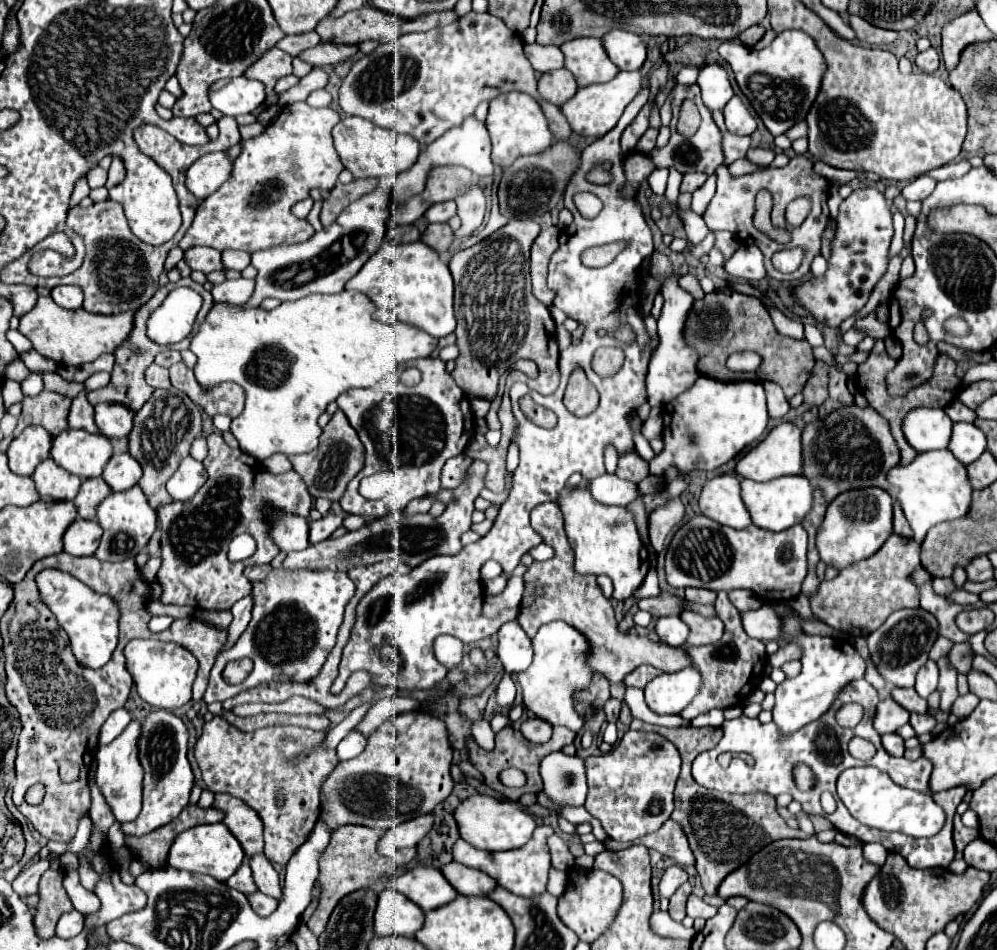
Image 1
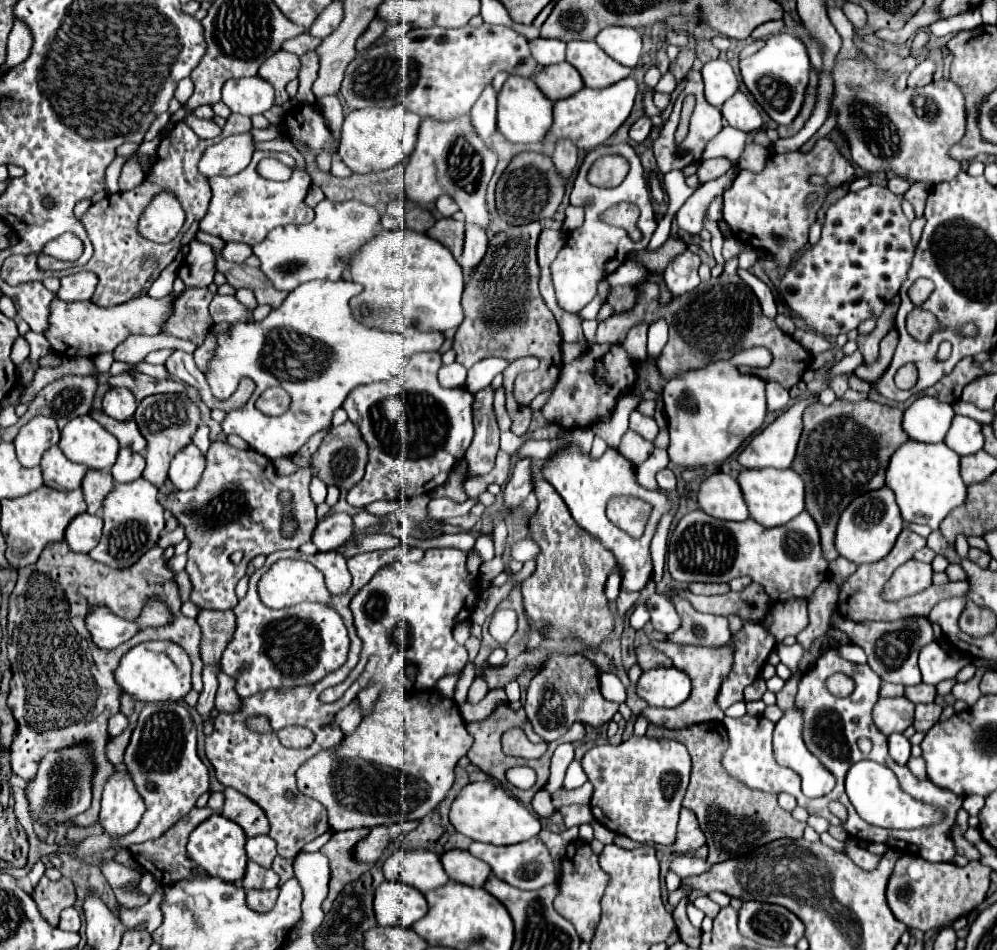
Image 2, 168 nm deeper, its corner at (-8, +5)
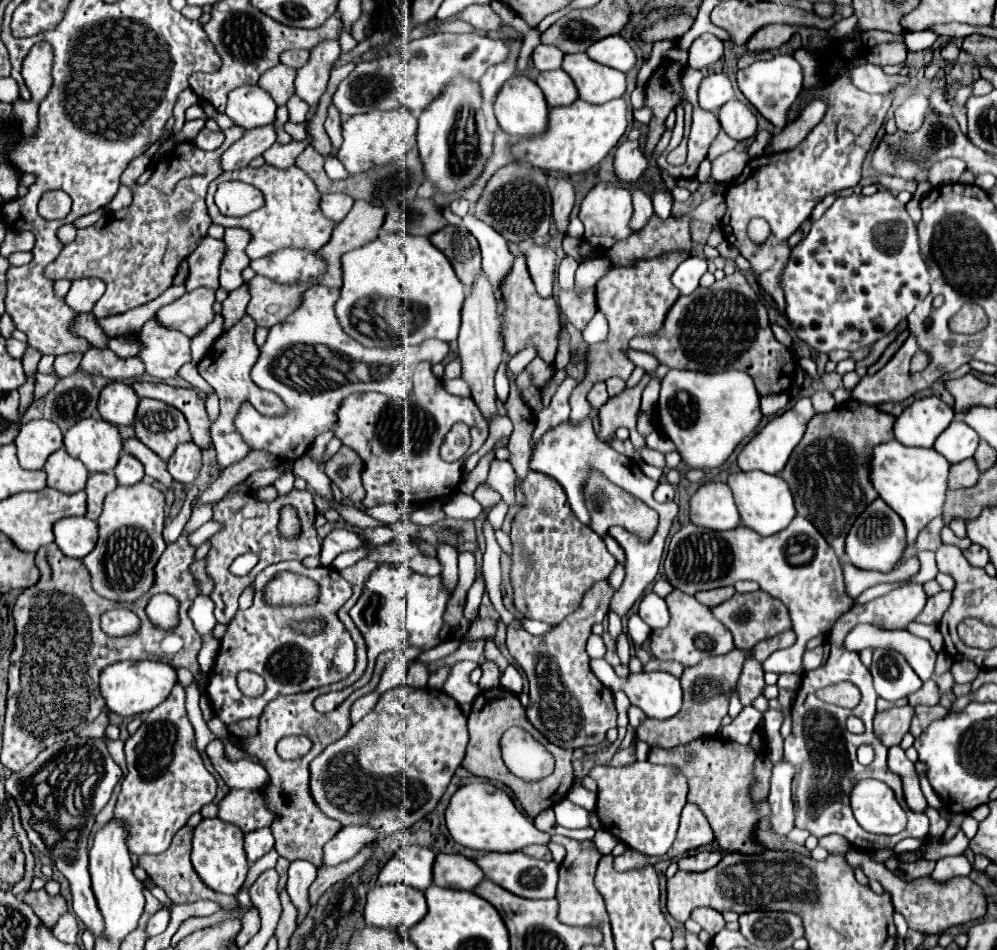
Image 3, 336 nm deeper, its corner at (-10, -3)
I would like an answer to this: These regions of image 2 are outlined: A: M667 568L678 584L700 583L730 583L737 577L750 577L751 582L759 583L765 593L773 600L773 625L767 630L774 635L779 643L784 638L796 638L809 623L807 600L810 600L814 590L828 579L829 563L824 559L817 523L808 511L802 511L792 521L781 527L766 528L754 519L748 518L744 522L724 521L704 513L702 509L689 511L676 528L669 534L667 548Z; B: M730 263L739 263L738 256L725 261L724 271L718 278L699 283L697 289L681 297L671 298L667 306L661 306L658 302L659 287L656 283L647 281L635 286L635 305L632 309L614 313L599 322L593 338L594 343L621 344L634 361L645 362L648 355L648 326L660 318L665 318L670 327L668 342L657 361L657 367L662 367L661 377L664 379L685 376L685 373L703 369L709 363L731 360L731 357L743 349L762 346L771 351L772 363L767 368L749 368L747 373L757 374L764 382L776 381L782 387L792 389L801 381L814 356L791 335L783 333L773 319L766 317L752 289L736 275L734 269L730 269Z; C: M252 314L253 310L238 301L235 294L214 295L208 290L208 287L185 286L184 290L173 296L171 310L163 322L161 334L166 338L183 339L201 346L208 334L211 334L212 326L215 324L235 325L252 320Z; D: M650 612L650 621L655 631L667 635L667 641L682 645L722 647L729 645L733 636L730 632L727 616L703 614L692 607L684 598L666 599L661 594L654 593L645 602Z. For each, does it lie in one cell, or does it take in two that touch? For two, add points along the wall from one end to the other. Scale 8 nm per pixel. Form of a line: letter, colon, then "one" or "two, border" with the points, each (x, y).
A: two, border (806, 600), (800, 597), (793, 597), (774, 603)
B: two, border (648, 324), (645, 321), (641, 321), (633, 325), (620, 343)
C: two, border (215, 295), (208, 305), (209, 315), (215, 323)
D: two, border (672, 600), (671, 603), (681, 619), (681, 625), (676, 631), (667, 636)

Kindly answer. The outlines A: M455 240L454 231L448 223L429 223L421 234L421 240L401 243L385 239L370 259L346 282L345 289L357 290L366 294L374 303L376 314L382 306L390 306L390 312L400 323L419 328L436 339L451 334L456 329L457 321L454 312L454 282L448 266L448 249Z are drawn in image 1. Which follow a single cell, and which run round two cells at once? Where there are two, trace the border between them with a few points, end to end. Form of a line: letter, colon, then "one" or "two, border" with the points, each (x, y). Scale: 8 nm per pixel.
A: two, border (420, 240), (431, 246), (445, 259)

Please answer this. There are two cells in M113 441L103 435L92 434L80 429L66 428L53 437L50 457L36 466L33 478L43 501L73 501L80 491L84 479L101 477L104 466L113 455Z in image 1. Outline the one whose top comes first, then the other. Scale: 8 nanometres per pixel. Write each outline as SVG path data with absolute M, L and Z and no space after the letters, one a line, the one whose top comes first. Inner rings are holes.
M68 427L53 437L50 457L58 466L84 481L101 477L113 455L112 443L106 436Z
M52 457L40 462L31 478L34 480L40 498L46 502L73 501L83 482L78 476L58 466Z

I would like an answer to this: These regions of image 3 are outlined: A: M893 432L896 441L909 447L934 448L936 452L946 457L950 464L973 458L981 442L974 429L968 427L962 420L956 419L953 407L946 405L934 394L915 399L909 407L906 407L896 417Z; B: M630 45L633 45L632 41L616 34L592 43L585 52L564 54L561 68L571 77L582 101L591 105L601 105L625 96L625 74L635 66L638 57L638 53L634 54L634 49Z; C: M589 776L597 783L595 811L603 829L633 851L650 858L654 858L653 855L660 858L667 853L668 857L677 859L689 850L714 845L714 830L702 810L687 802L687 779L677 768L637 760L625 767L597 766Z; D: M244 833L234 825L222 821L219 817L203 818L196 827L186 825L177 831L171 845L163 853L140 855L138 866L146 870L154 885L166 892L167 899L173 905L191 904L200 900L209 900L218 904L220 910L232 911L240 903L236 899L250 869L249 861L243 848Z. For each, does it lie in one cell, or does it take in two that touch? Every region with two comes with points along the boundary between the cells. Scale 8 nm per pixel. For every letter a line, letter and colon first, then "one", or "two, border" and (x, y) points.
A: two, border (955, 419), (937, 436), (933, 442), (933, 447)
B: two, border (585, 51), (593, 60), (625, 73)
C: two, border (687, 802), (681, 809), (675, 837), (667, 852)
D: two, border (193, 828), (190, 848), (190, 861), (193, 870), (209, 888), (235, 896)

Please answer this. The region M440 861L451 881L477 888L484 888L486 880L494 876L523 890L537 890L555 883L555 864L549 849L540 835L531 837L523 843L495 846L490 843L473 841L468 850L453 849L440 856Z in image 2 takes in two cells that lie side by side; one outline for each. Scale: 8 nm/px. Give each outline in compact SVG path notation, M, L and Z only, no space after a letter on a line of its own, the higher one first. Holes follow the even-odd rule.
M539 834L523 841L523 843L507 846L495 846L490 843L473 841L467 851L490 865L494 876L513 885L513 887L517 887L517 889L537 890L555 883L553 857L550 856L549 849Z
M453 849L440 856L440 861L451 881L462 883L463 885L477 888L484 888L486 880L491 877L492 869L490 865L477 859L467 850Z

